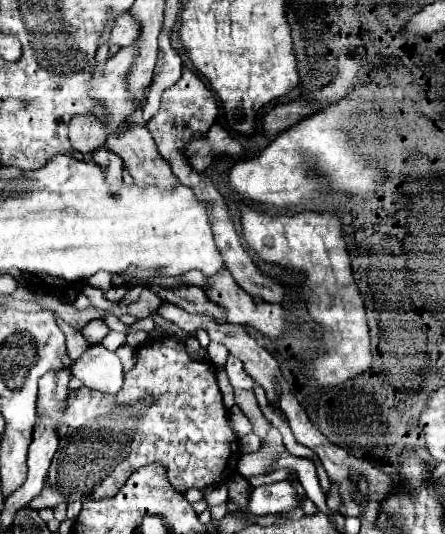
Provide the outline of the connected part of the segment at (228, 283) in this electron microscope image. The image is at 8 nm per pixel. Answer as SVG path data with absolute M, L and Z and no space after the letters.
M222 271L208 279L208 299L226 309L228 323L250 325L270 339L282 339L286 333L286 309L272 303L254 303L252 297L242 291L228 271Z

